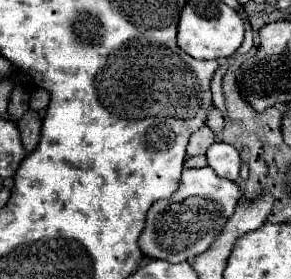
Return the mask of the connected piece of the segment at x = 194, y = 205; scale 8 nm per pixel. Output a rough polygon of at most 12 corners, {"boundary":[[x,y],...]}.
{"boundary":[[183,169],[149,209],[141,251],[169,263],[207,251],[241,187]]}

